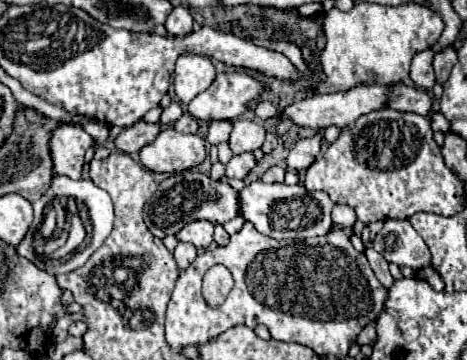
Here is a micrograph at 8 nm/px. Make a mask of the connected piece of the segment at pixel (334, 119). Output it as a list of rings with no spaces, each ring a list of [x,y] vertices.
[[[372,84],[372,86],[356,86],[348,92],[336,92],[336,94],[316,94],[316,96],[308,96],[300,102],[294,102],[290,106],[286,106],[284,110],[280,110],[274,118],[278,120],[292,120],[296,126],[304,126],[304,128],[314,128],[314,130],[326,130],[328,126],[352,126],[352,122],[356,122],[356,118],[360,118],[362,114],[368,114],[370,110],[380,110],[384,108],[384,90],[388,90],[388,86],[380,86],[380,84]]]

